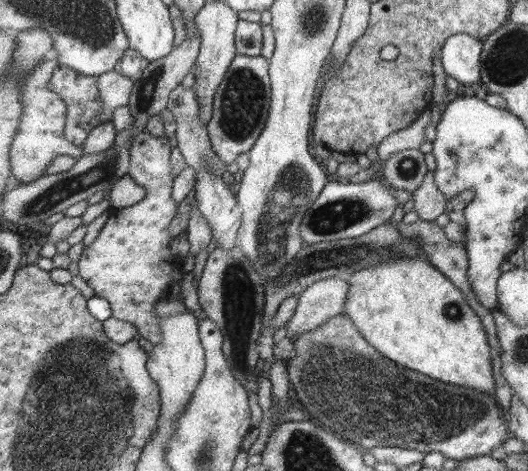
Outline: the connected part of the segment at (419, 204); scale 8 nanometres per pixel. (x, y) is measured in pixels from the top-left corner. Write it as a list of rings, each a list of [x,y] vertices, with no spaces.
[[[428,172],[424,182],[413,192],[414,210],[418,213],[418,221],[432,222],[445,211],[447,199],[437,189],[434,173]]]

